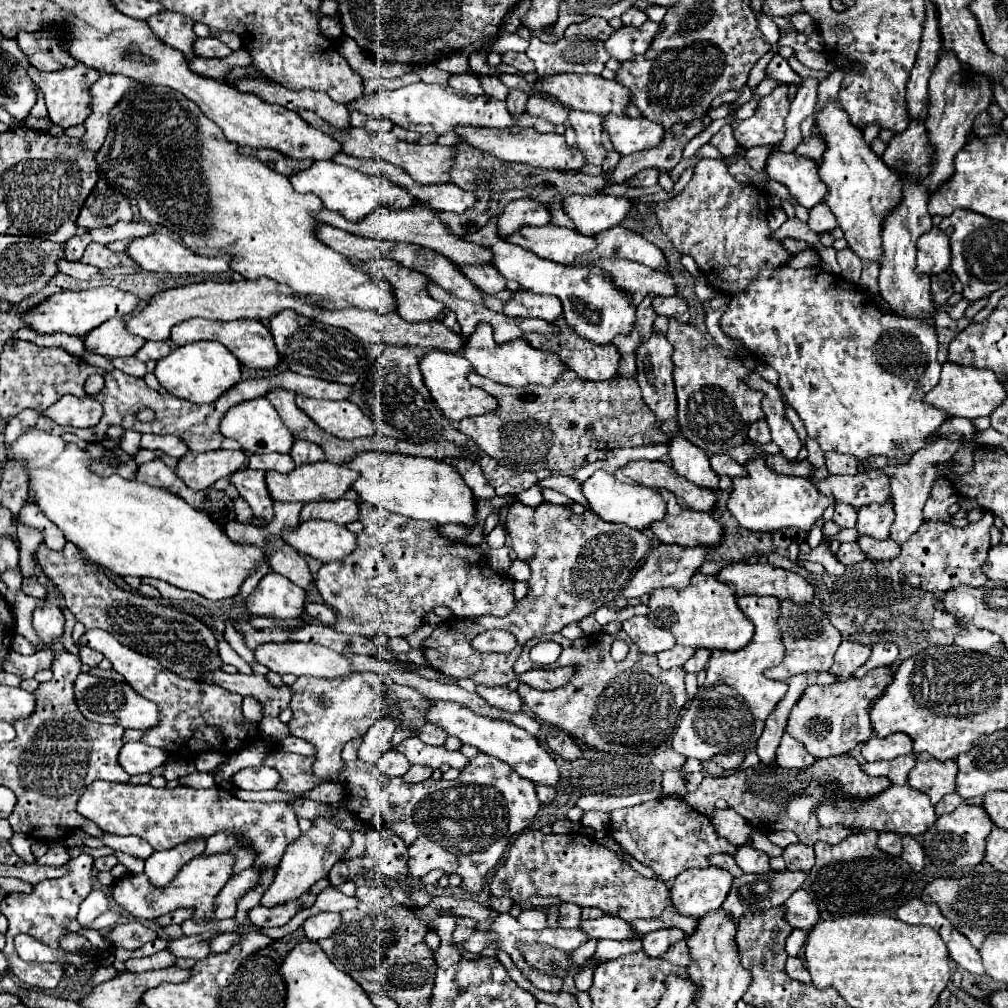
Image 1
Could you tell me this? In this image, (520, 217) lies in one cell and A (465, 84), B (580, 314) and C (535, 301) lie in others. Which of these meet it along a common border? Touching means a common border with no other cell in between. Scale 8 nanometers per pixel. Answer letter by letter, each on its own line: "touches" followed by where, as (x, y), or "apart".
A: apart
B: touches (497, 230)
C: apart

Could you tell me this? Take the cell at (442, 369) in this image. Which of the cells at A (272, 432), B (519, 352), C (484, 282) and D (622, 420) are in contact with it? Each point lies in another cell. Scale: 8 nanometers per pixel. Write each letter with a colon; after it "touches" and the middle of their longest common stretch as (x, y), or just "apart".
A: apart
B: touches (467, 360)
C: apart
D: touches (486, 391)

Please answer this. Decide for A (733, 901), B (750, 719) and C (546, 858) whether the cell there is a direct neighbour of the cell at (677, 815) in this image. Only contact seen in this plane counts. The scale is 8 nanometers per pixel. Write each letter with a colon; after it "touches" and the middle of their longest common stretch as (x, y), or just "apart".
A: apart
B: apart
C: touches (662, 880)

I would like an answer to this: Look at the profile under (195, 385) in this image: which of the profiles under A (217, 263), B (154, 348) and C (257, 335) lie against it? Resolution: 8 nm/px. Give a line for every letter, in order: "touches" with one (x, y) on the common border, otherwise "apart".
A: apart
B: touches (167, 355)
C: touches (217, 342)

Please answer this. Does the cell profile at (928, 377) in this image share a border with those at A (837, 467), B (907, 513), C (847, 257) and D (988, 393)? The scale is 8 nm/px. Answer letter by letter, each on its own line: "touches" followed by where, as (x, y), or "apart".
A: touches (844, 453)
B: touches (909, 455)
C: touches (846, 280)
D: touches (930, 390)

